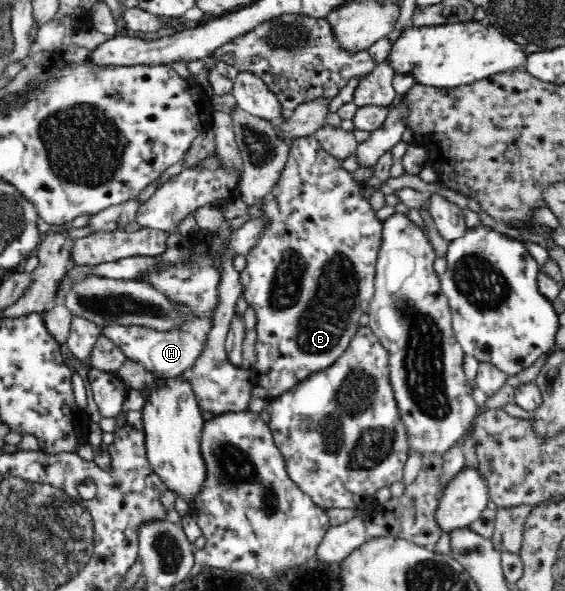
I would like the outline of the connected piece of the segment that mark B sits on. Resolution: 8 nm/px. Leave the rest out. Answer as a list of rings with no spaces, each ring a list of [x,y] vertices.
[[[314,136],[293,139],[289,145],[288,166],[284,166],[284,170],[280,172],[280,178],[278,178],[276,185],[256,203],[256,206],[260,206],[260,210],[262,210],[261,218],[265,218],[269,223],[262,229],[257,243],[245,256],[246,266],[239,272],[241,291],[246,302],[254,309],[257,319],[255,324],[257,360],[254,364],[256,374],[258,374],[256,382],[273,399],[294,388],[296,384],[302,382],[313,372],[328,368],[336,362],[344,350],[348,349],[350,341],[360,328],[360,317],[364,313],[368,313],[369,302],[375,293],[375,266],[382,242],[383,220],[376,217],[376,211],[372,209],[368,199],[362,195],[363,184],[356,182],[352,178],[352,174],[342,168],[343,162],[326,152]]]

